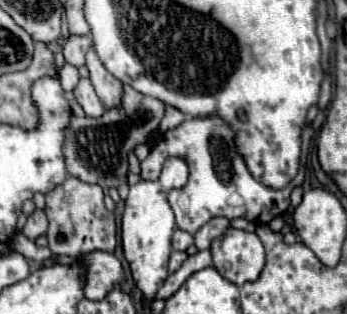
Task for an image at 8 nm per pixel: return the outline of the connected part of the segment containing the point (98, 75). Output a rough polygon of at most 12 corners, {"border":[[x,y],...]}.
{"border":[[94,50],[86,54],[86,66],[98,98],[116,108],[122,82],[104,68]]}

